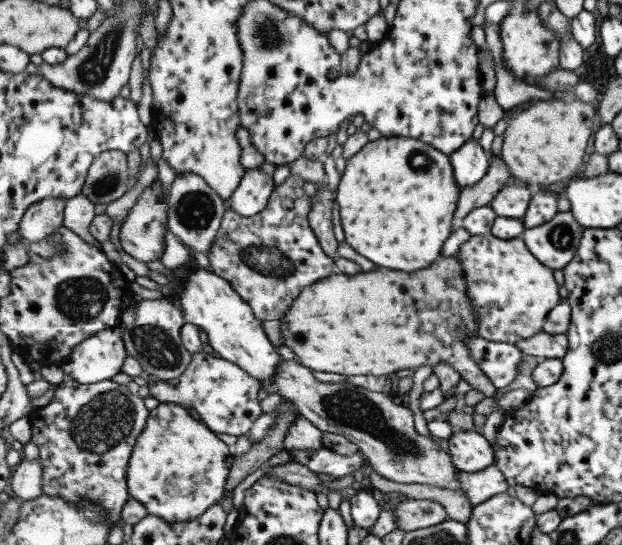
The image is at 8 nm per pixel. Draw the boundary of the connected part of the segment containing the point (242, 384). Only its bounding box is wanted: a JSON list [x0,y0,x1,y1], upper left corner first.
[147,351,263,437]

